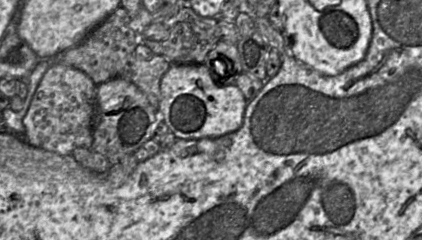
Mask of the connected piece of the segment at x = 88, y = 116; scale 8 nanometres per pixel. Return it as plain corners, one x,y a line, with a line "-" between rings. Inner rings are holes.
53,64
44,74
23,119
24,141
33,147
70,157
79,147
93,144
97,85
84,72
72,66

